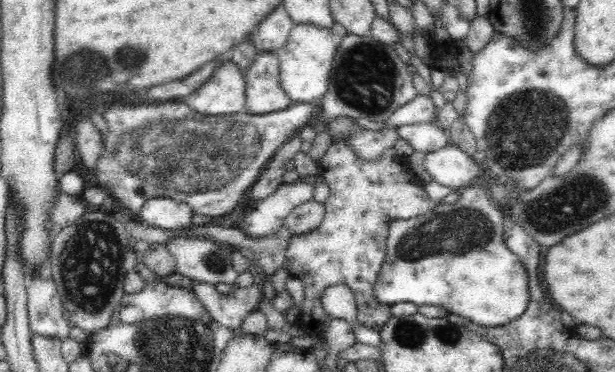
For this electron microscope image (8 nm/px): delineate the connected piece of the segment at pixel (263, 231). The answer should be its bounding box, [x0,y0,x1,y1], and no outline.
[239,182,314,239]

